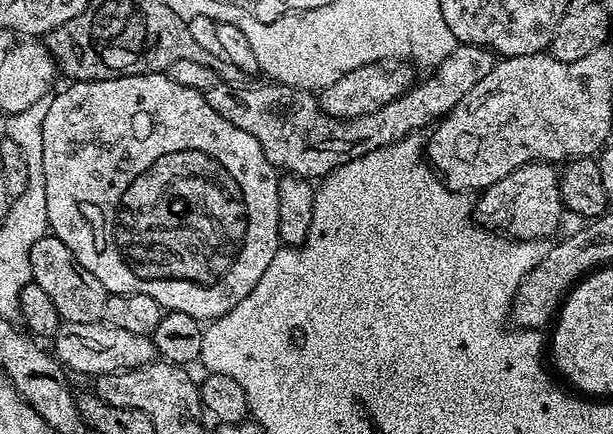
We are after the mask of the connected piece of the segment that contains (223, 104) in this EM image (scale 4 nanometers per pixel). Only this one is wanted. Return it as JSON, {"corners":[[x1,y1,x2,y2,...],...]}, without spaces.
{"corners":[[458,44,454,53,444,58,444,62,427,75,431,76,423,84,415,83,410,91,376,110,376,114,364,114,351,120,324,114,313,91,293,88,291,84,219,82,204,95,208,106,212,106,220,118,228,118,232,126,240,126,244,134,252,134,252,138,260,142,264,158,268,158,275,169,291,176,321,178,364,154,413,137,421,128,429,129,448,115,456,102,460,102,460,98,464,98,464,94,468,94,468,90,472,90,484,74,494,69,495,63,495,53,489,48]]}

